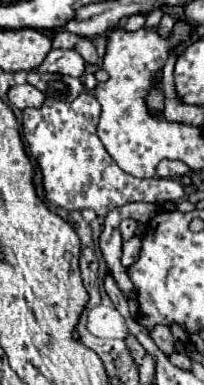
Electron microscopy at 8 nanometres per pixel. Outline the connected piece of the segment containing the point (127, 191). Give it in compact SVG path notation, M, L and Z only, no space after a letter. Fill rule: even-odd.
M85 91L71 103L61 103L47 99L41 109L23 111L23 135L27 139L31 155L37 159L43 173L43 187L49 201L67 211L73 209L95 209L99 217L105 217L111 209L131 203L131 201L149 201L149 203L167 203L185 197L183 185L179 179L149 179L149 193L145 179L137 179L125 173L113 157L105 151L101 139L97 137L97 117L101 105L97 99Z

